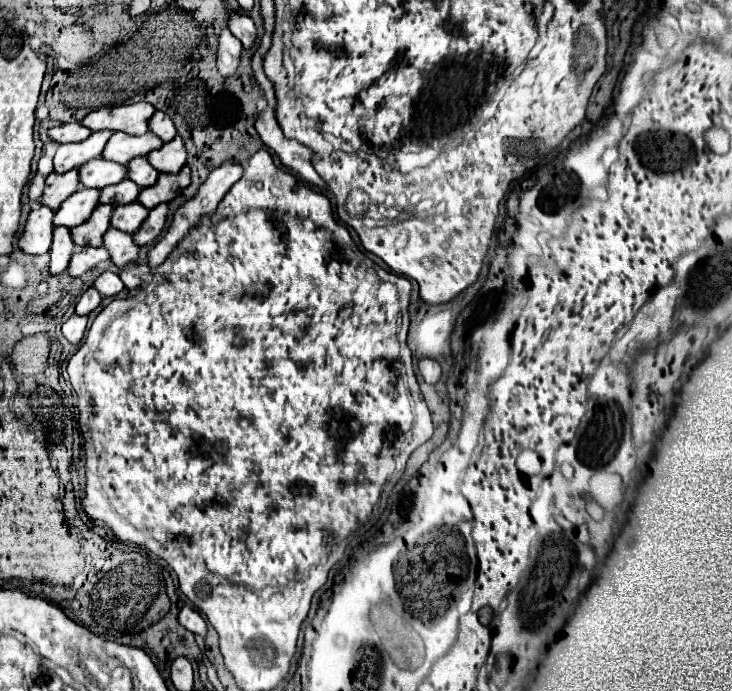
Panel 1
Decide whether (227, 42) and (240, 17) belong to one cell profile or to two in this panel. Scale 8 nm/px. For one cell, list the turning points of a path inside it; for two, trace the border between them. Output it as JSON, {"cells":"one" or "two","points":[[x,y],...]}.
{"cells":"two","points":[[228,25],[232,34],[242,43],[243,48]]}

